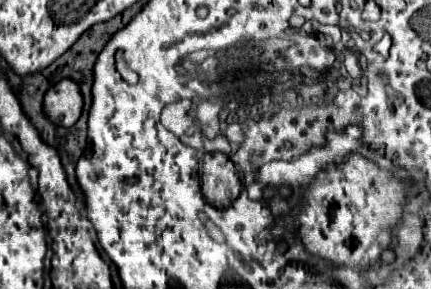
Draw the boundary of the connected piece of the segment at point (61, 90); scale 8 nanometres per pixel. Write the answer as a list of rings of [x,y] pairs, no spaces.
[[[64,79],[44,95],[44,115],[60,127],[72,127],[82,113],[82,95],[72,79]]]

